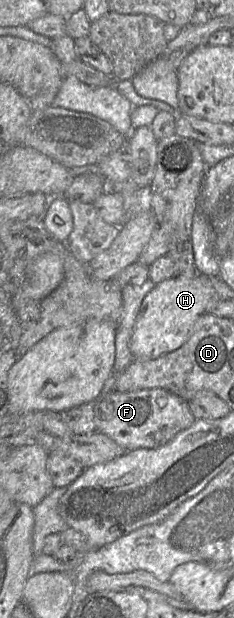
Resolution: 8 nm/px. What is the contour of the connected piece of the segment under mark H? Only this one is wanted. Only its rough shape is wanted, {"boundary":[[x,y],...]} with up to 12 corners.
{"boundary":[[175,275],[143,300],[134,360],[180,348],[206,313],[211,278]]}

